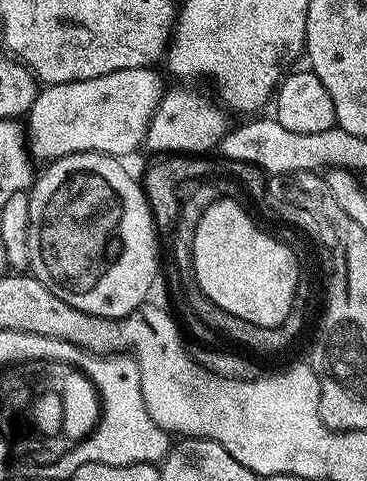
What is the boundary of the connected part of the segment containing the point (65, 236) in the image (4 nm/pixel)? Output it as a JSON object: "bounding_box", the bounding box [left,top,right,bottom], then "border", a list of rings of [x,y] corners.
{"bounding_box":[29,152,160,320],"border":[[[81,152],[80,154],[70,154],[64,158],[56,158],[44,165],[43,175],[36,177],[32,181],[29,191],[29,260],[31,261],[29,270],[34,278],[53,296],[65,300],[73,308],[77,308],[86,314],[92,314],[98,318],[110,318],[118,320],[127,317],[133,311],[140,309],[148,301],[147,293],[151,290],[151,285],[155,282],[155,274],[160,273],[159,246],[155,243],[157,231],[155,221],[151,218],[151,210],[147,207],[147,195],[143,193],[142,185],[138,181],[131,179],[131,174],[122,166],[118,157],[109,154],[97,154],[95,152]]]}

